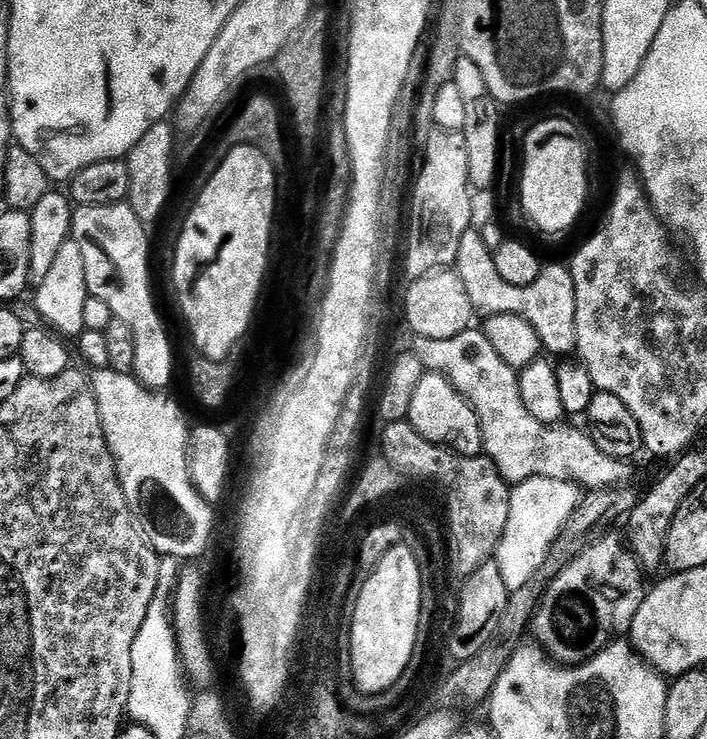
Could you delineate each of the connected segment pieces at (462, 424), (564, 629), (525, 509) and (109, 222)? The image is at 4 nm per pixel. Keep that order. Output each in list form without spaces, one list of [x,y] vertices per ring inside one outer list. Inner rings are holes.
[[[425,371],[422,382],[418,382],[414,398],[410,401],[407,421],[418,434],[422,434],[422,438],[426,438],[426,442],[448,448],[459,456],[478,456],[483,453],[484,439],[478,416],[464,395],[437,372]]]
[[[605,534],[593,539],[592,544],[574,562],[570,562],[552,579],[544,589],[544,595],[532,621],[531,631],[536,632],[535,643],[542,649],[549,661],[560,666],[579,666],[593,660],[603,648],[607,648],[621,634],[631,633],[634,614],[638,614],[638,606],[642,606],[646,595],[645,573],[639,560],[633,558],[625,541],[613,534]]]
[[[530,478],[512,488],[510,518],[506,518],[506,530],[498,542],[494,557],[498,570],[502,570],[502,582],[506,582],[509,593],[522,590],[522,586],[526,586],[530,582],[530,578],[534,578],[534,574],[538,574],[542,562],[546,562],[554,542],[560,536],[560,531],[574,514],[581,499],[582,490],[577,484],[558,482],[558,478]]]
[[[127,202],[110,206],[79,206],[72,213],[71,240],[78,242],[86,265],[88,295],[102,298],[115,319],[134,330],[134,375],[146,388],[167,389],[172,380],[172,344],[164,320],[152,301],[148,277],[148,232]]]

